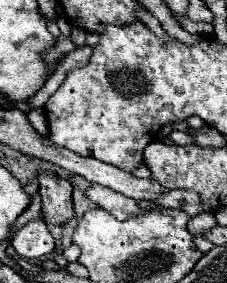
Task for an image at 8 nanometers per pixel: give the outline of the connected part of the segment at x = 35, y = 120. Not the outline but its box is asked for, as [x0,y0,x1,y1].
[27,108,49,136]

